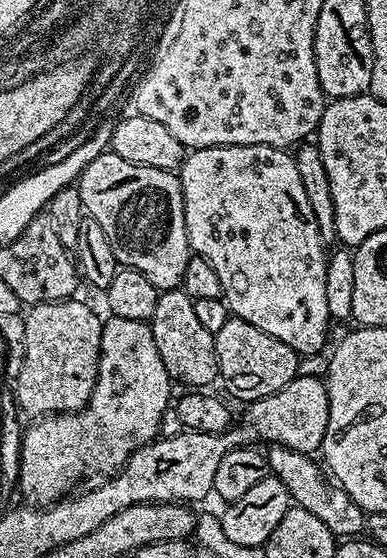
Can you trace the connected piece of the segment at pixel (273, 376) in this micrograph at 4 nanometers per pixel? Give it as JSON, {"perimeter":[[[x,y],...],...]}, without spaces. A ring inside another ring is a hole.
{"perimeter":[[[230,316],[229,321],[219,327],[219,331],[213,334],[213,342],[220,384],[225,384],[230,395],[238,397],[241,403],[275,395],[275,391],[287,387],[287,383],[299,376],[297,352],[287,347],[287,343],[279,343],[279,339],[267,335],[267,331],[259,331],[259,327],[238,317]]]}

